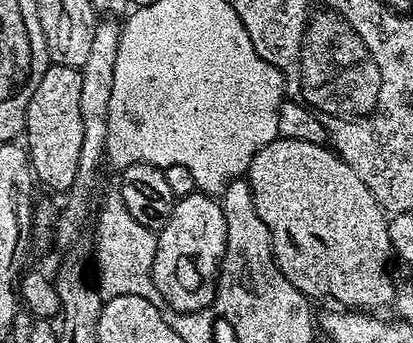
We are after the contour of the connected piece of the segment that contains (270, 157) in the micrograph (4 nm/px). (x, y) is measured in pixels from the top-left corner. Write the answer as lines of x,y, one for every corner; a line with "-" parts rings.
279,136
276,140
266,143
266,147
262,147
262,151
258,151
258,155
254,155
246,174
246,180
254,195
254,207
258,207
258,215
262,218
262,223
266,223
272,236
272,253
276,257
277,267
282,271
282,275
286,275
286,279
290,279
290,283
294,283
294,287
298,287
298,291
305,297
309,299
329,297
330,300
337,301
340,304
337,306
343,307
345,310
363,311
373,315
384,311
380,309
386,308
395,299
396,289
392,286
391,275
388,274
388,260
393,260
394,254
385,210
381,209
379,203
374,199
370,187
366,187
366,183
362,183
362,179
358,179
358,175
354,175
354,171
350,171
347,163
327,144
315,145
309,141
286,139

